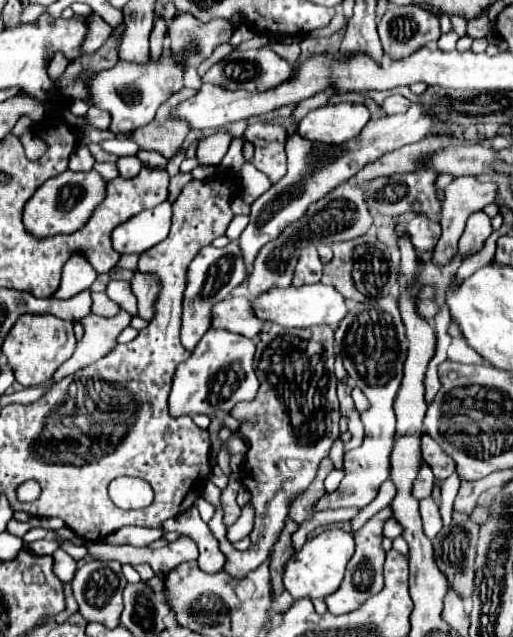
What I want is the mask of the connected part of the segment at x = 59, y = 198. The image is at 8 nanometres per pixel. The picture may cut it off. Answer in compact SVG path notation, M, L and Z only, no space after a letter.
M65 171L45 181L33 193L33 197L25 205L23 225L37 239L53 237L59 233L73 233L75 229L81 229L89 221L95 207L103 201L103 195L105 195L105 181L97 171L87 171L87 173Z

